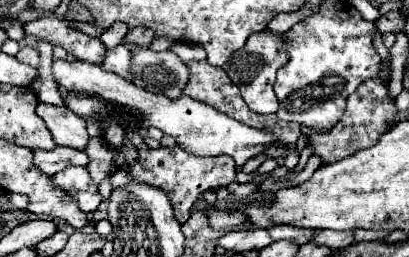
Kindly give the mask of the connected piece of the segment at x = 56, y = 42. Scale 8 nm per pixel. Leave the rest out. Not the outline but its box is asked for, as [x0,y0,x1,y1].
[23,18,105,64]

